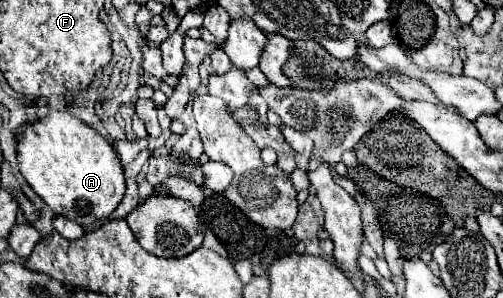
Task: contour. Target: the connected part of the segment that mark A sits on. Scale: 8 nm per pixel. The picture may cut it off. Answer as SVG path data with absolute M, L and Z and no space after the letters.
M51 110L19 132L17 162L23 178L45 200L45 204L81 226L107 218L125 194L125 178L113 146L81 118Z

